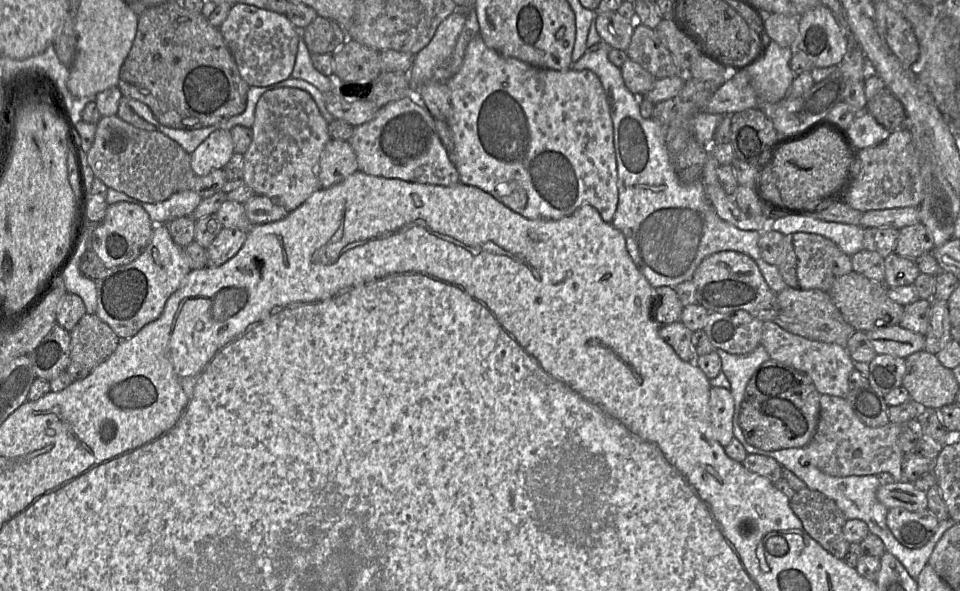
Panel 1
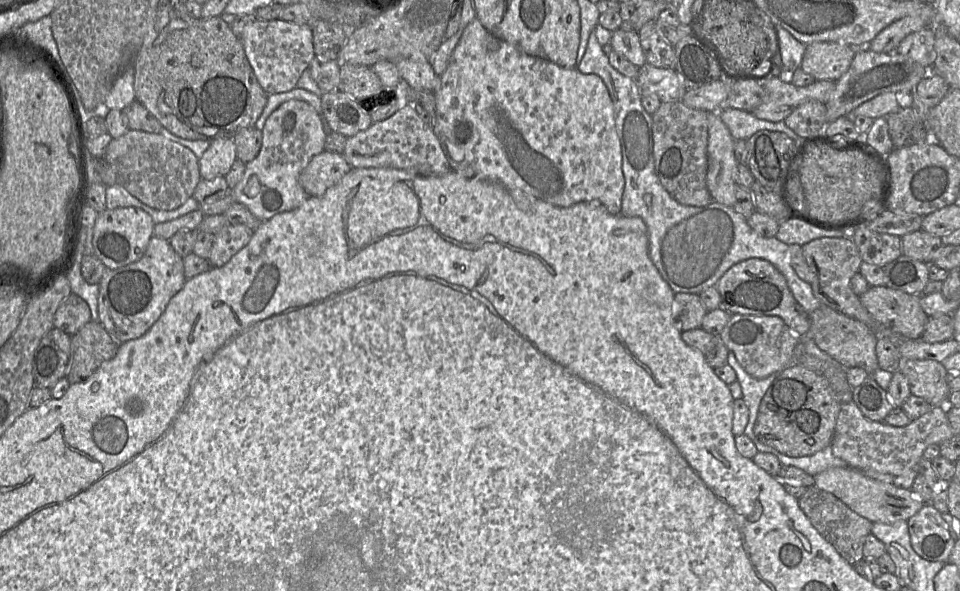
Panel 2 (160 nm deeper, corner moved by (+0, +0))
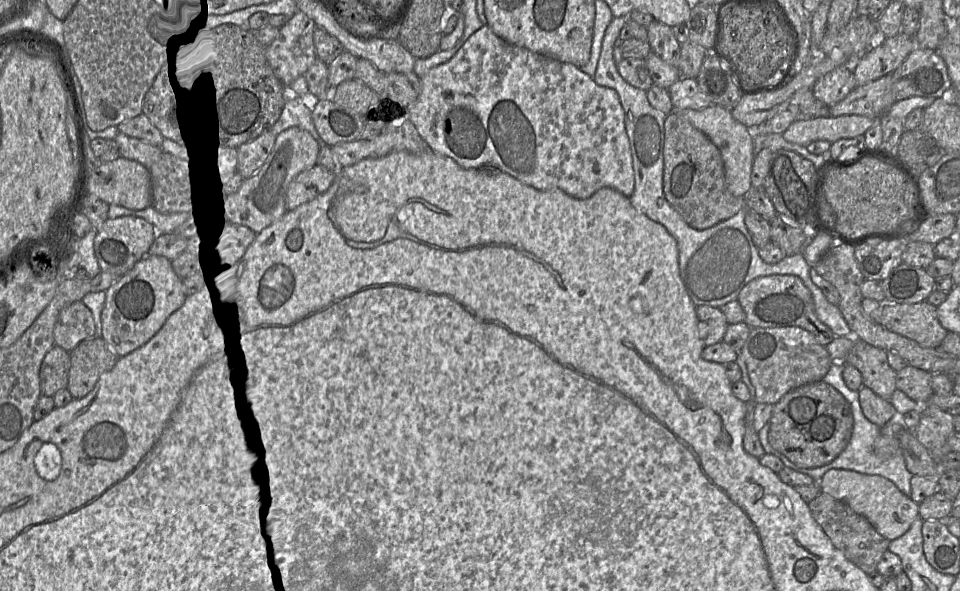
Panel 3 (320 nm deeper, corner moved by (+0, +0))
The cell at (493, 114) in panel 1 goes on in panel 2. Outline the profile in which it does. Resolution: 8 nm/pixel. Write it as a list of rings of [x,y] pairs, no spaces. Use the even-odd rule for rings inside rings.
[[[473,19],[467,27],[464,29],[457,45],[455,46],[449,64],[444,71],[442,75],[440,75],[440,84],[438,88],[433,91],[434,96],[435,96],[435,101],[436,101],[436,118],[435,118],[435,124],[433,127],[433,131],[435,135],[437,136],[442,149],[444,153],[446,154],[446,157],[448,159],[449,165],[451,167],[451,170],[453,172],[456,172],[463,177],[472,177],[474,176],[473,179],[481,179],[485,180],[487,182],[495,183],[506,189],[509,194],[512,196],[514,199],[516,205],[520,209],[528,209],[529,206],[533,201],[536,200],[541,200],[546,203],[549,203],[554,206],[558,207],[568,207],[571,205],[574,205],[579,202],[586,202],[586,201],[599,201],[601,204],[603,204],[607,210],[613,214],[617,215],[620,214],[621,211],[621,204],[622,204],[622,196],[624,192],[624,186],[625,186],[625,179],[622,171],[622,153],[621,153],[621,144],[620,140],[616,131],[616,126],[615,126],[615,116],[614,116],[614,106],[609,94],[609,91],[603,82],[603,80],[595,75],[595,74],[585,74],[577,70],[577,68],[563,68],[557,64],[554,64],[550,61],[547,61],[545,59],[541,59],[538,57],[530,56],[520,49],[508,44],[507,42],[498,39],[497,37],[493,36],[490,32],[488,32],[482,24],[479,22],[478,19]]]

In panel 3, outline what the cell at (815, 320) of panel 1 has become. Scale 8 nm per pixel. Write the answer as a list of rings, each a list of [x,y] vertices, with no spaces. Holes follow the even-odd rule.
[[[858,339],[843,362],[860,371],[864,386],[872,389],[882,399],[890,401],[897,389],[897,372],[888,363],[887,351]]]

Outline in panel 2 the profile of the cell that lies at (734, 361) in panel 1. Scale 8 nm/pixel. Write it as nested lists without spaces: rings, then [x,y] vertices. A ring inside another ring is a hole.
[[[732,352],[728,354],[727,364],[731,366],[736,373],[736,381],[740,384],[743,393],[742,399],[749,409],[749,420],[744,430],[744,435],[748,436],[754,442],[759,452],[776,452],[775,448],[758,441],[754,434],[759,406],[765,392],[774,380],[774,374],[764,379],[754,378],[744,370]]]

